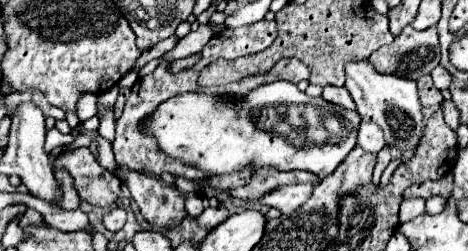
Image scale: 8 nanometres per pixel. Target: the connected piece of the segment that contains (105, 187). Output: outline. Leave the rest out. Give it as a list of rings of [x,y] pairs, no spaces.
[[[73,148],[55,158],[53,170],[67,170],[81,200],[93,206],[111,206],[119,198],[121,182],[99,166],[89,148]]]

